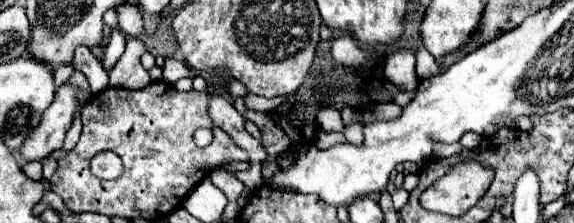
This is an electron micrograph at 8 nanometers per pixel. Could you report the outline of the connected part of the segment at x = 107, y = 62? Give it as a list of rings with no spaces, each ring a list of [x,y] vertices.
[[[115,28],[113,34],[111,34],[111,40],[109,40],[109,46],[105,48],[105,56],[101,60],[103,68],[111,70],[117,64],[117,60],[121,58],[123,52],[125,52],[125,34],[119,28]]]

